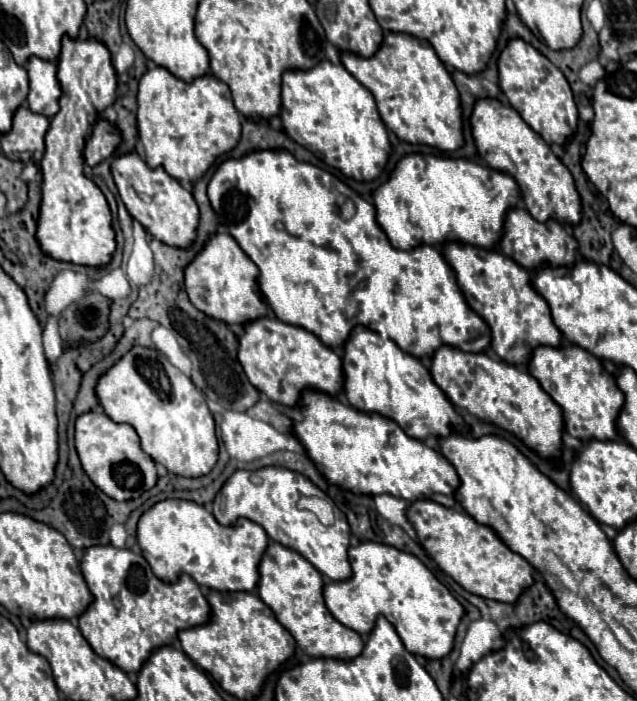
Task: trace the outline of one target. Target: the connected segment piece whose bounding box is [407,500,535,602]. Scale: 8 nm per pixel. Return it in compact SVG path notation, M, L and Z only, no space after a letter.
M417 500L407 508L407 518L415 528L419 542L437 562L437 566L457 584L477 596L511 602L519 598L519 592L523 592L531 580L535 580L531 564L507 548L491 528L475 522L469 514L463 514L455 508L445 508L431 500Z

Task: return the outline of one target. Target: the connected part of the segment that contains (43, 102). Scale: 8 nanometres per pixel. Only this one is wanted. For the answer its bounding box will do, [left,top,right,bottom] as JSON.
[27,58,61,118]

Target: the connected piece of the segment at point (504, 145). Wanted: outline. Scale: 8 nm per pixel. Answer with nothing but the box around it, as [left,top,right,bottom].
[471,98,581,226]

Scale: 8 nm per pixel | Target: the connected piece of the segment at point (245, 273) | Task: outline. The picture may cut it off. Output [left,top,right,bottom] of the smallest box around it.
[185,232,269,324]

